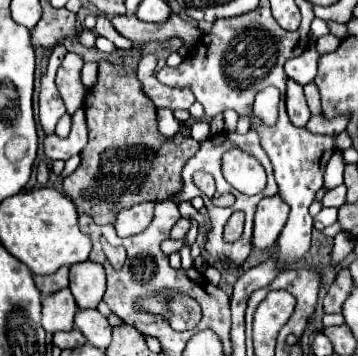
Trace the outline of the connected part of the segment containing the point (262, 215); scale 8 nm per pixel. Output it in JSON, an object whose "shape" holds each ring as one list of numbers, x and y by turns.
{"shape":[[263,197,257,205,255,213,255,231,253,231,253,247,267,249,275,245,285,221,289,215,289,205,279,197]]}

